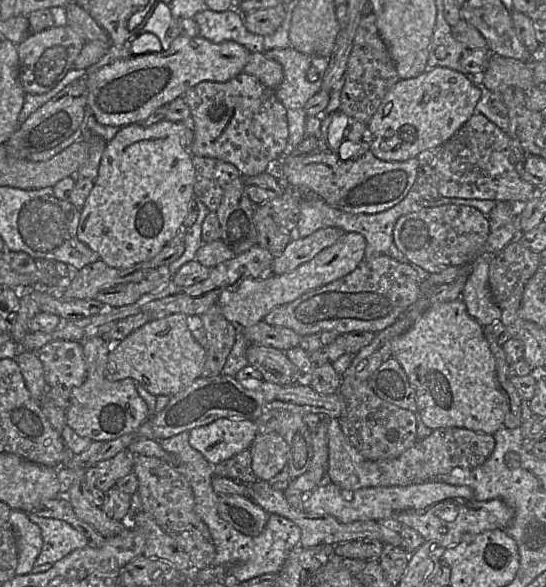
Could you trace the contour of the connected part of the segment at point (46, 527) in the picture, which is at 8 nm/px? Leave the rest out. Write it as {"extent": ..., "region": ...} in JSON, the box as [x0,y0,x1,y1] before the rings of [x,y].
{"extent":[27,514,89,566],"region":[[[34,514],[27,516],[41,529],[43,545],[35,561],[36,566],[53,565],[73,551],[89,546],[85,536],[67,522]]]}

